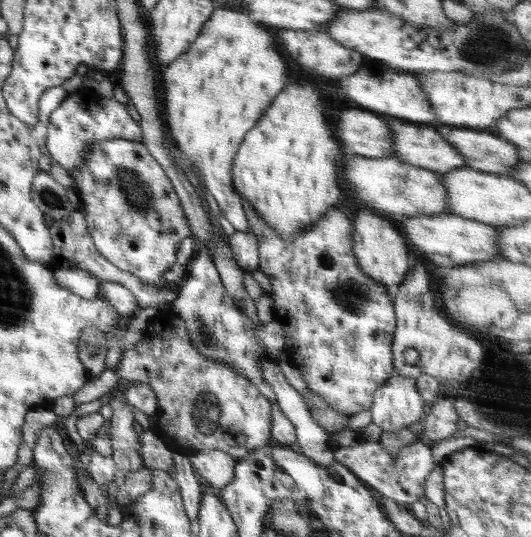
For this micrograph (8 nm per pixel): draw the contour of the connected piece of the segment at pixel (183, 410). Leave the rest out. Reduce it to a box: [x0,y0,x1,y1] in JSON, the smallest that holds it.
[115,309,272,461]

